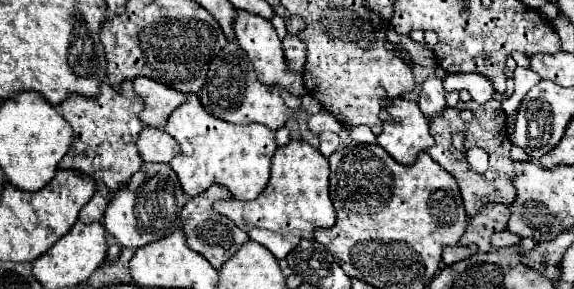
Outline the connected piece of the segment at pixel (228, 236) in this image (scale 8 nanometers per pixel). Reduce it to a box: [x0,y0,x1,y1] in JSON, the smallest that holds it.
[182,185,250,271]

